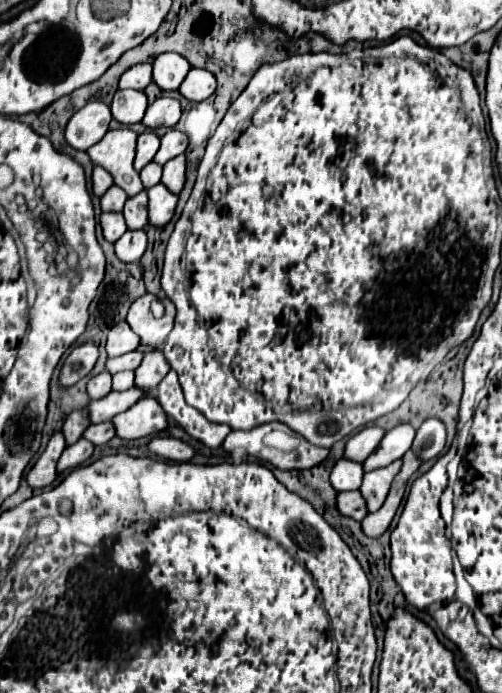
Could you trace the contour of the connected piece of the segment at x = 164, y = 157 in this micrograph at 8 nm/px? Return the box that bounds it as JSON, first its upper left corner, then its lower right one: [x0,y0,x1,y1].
[154,130,188,164]

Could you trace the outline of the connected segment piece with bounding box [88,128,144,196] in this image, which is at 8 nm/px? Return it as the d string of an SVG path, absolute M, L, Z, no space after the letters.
M128 128L110 130L98 144L88 148L92 162L106 168L114 176L116 186L126 190L128 196L136 196L144 190L140 174L134 170L136 138L138 134Z

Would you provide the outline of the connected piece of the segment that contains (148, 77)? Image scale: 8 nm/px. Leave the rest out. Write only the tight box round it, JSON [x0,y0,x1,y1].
[120,64,152,90]

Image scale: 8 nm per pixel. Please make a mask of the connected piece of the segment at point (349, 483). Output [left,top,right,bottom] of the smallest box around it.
[330,458,364,492]

